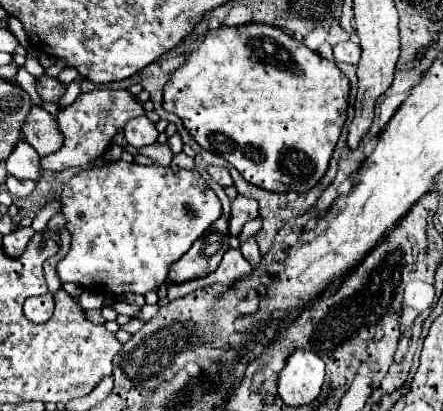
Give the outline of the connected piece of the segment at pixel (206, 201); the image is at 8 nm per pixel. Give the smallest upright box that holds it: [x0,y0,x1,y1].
[57,161,221,295]

